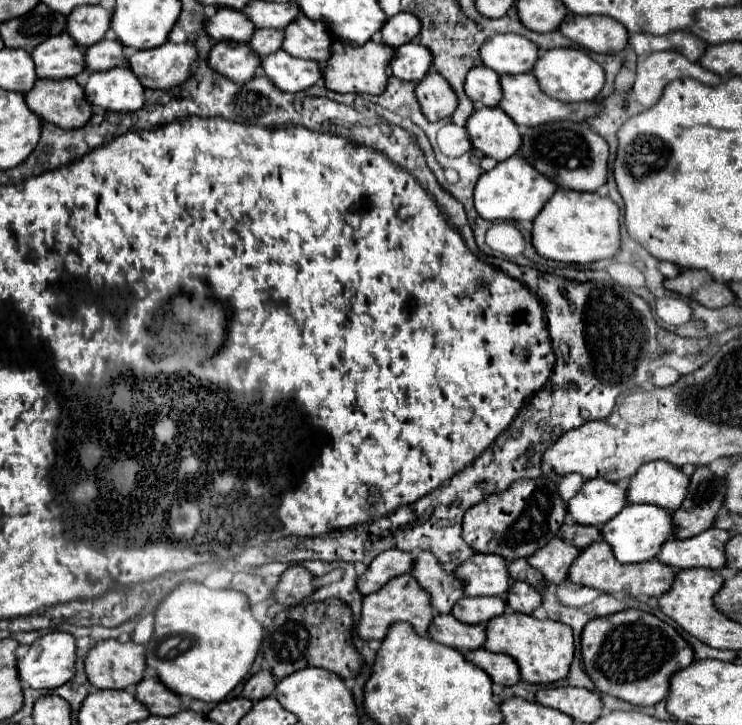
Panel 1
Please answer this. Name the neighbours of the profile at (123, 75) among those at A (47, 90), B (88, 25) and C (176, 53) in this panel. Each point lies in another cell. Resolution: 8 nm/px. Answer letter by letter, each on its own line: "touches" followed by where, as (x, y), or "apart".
A: touches (87, 98)
B: apart
C: touches (135, 74)

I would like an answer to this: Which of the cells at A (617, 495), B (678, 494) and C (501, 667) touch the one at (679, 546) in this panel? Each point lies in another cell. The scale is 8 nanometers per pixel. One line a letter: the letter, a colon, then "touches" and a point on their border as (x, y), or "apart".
A: apart
B: apart
C: apart

